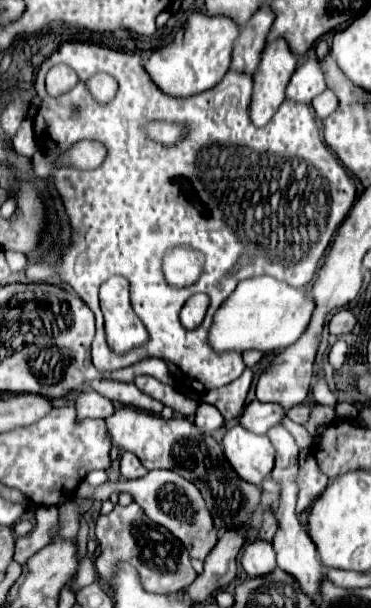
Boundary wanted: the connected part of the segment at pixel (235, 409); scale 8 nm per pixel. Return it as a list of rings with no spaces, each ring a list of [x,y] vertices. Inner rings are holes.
[[[245,368],[243,374],[237,380],[233,380],[231,384],[209,390],[205,394],[205,402],[209,402],[211,406],[217,406],[217,410],[223,414],[225,420],[233,420],[241,414],[241,410],[245,406],[245,398],[247,398],[251,380],[253,380],[253,370]]]

